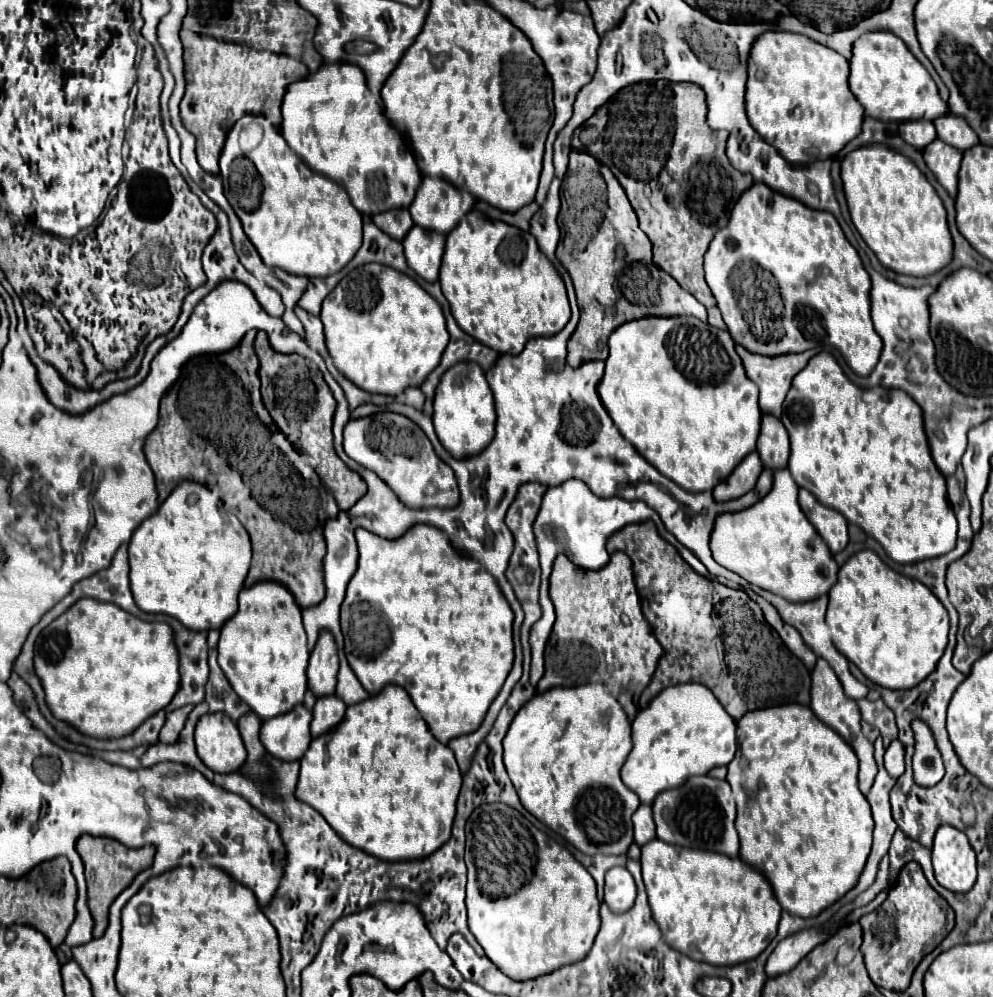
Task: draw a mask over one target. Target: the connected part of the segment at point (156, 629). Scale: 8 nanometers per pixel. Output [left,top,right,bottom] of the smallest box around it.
[35,599,179,739]

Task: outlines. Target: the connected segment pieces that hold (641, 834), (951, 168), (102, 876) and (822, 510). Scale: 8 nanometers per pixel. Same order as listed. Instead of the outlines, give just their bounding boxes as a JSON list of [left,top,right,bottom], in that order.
[[633,805,655,847],[923,139,963,197],[75,835,155,937],[799,489,849,553]]

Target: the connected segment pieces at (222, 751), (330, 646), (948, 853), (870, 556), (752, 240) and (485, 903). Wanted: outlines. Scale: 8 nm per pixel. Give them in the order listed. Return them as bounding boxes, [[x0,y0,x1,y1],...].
[[195,713,247,773],[307,633,339,699],[933,825,977,893],[827,549,949,689],[705,183,883,377],[465,803,599,981]]

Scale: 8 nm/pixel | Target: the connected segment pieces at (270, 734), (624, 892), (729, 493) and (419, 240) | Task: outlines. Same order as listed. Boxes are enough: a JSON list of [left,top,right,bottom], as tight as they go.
[[259,705,311,761],[605,867,635,913],[713,453,763,503],[403,227,445,283]]

